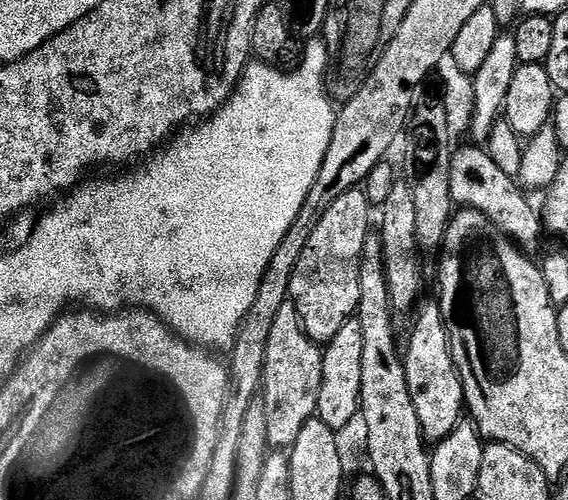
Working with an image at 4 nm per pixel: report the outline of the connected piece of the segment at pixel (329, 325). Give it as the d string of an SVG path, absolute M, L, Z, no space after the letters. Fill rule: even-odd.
M366 189L345 192L341 200L329 204L329 212L321 216L313 236L309 236L309 244L305 244L305 252L301 252L301 260L297 260L289 298L301 316L305 332L315 342L331 342L342 326L356 317L361 300L359 269L365 240L372 229L371 213L373 207Z

